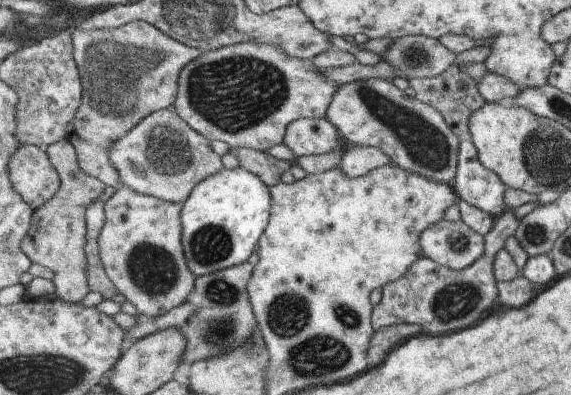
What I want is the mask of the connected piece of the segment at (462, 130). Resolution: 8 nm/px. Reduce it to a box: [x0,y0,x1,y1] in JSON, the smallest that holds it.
[408,45,489,140]

